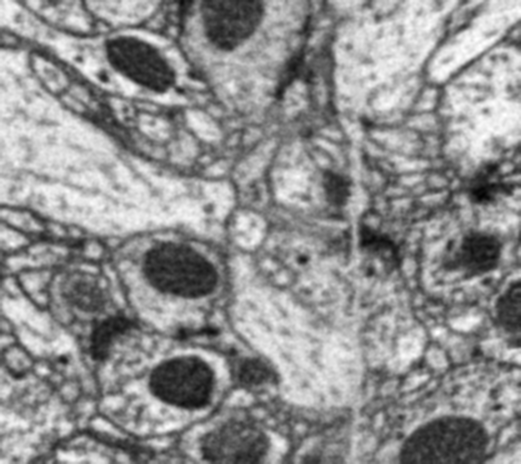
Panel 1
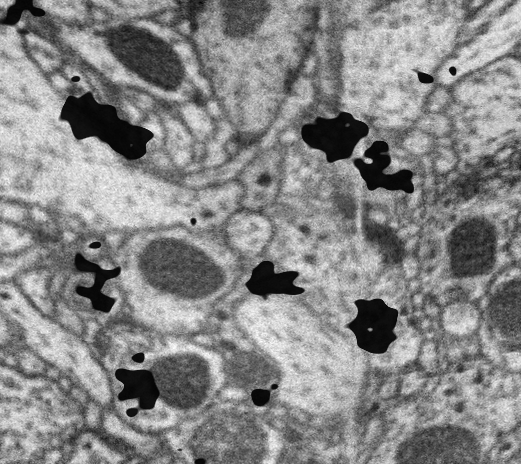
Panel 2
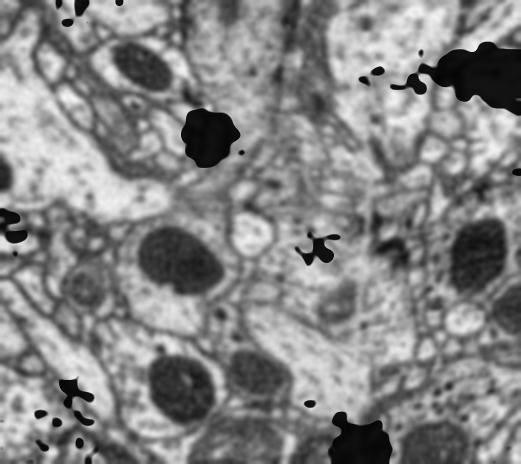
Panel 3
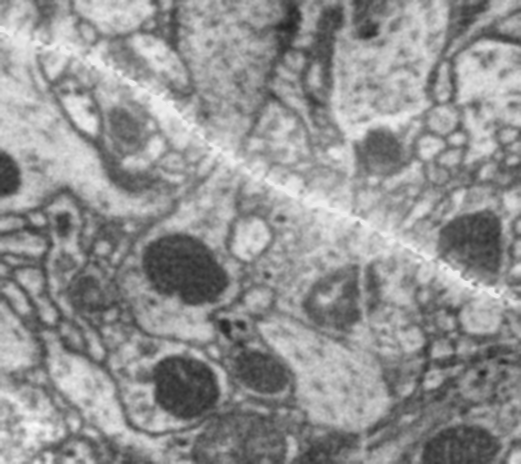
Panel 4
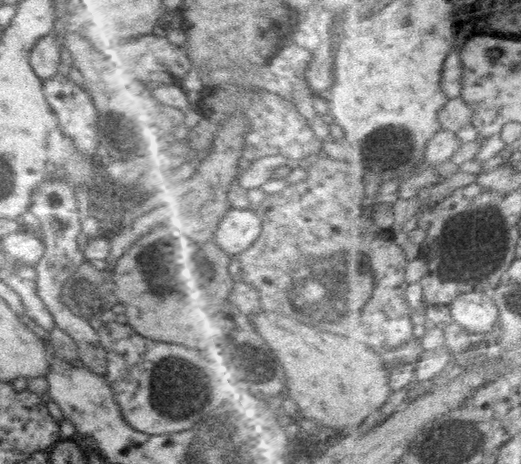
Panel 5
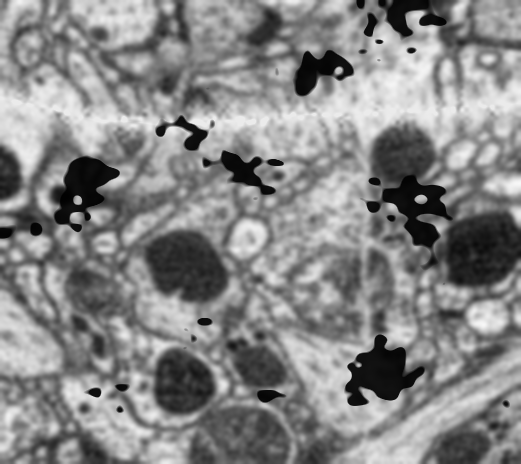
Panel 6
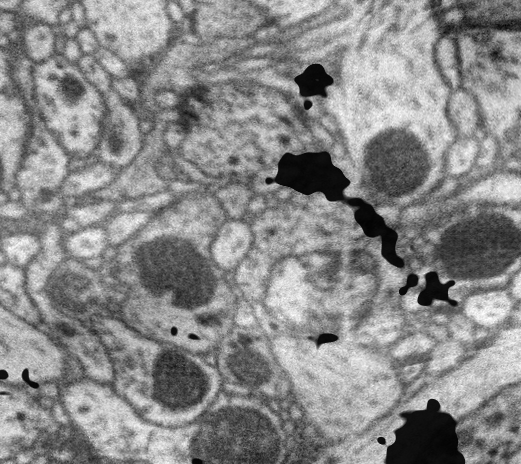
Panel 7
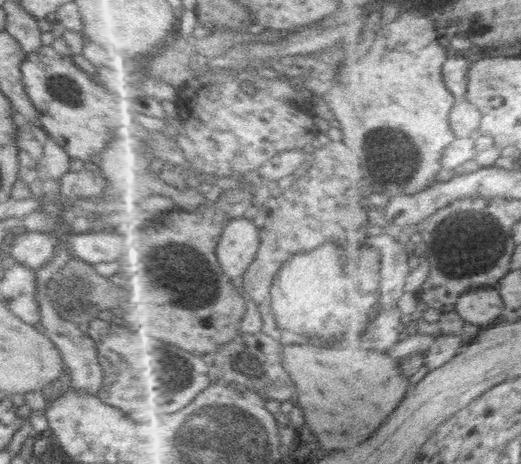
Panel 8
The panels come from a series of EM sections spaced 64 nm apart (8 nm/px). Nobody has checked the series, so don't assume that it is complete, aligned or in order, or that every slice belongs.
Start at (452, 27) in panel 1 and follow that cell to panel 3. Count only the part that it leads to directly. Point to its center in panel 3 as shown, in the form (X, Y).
(488, 0)

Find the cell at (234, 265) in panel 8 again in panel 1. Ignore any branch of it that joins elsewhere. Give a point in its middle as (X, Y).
(247, 229)

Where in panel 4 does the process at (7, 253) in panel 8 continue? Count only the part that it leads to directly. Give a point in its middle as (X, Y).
(33, 279)

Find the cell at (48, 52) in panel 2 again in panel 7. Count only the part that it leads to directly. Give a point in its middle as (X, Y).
(39, 40)

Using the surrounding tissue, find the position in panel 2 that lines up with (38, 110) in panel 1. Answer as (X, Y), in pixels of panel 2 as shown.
(32, 93)

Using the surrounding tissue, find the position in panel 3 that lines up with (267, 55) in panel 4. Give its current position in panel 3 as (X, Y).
(268, 51)

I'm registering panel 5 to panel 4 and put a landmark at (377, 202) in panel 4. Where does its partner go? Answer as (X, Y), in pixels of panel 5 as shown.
(383, 197)

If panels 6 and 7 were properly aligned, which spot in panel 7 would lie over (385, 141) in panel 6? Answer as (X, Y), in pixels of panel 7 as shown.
(376, 146)

